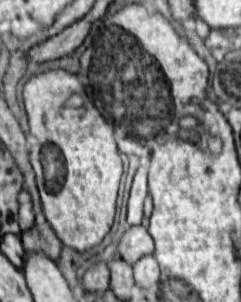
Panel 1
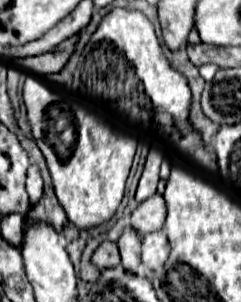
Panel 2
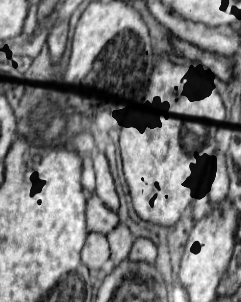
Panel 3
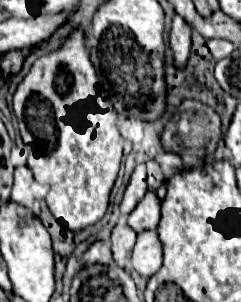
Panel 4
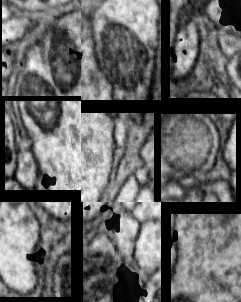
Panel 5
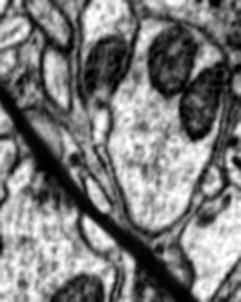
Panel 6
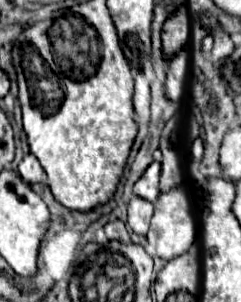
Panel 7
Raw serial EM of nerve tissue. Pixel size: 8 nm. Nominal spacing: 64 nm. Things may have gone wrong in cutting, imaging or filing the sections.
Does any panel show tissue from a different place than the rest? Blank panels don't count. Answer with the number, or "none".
none

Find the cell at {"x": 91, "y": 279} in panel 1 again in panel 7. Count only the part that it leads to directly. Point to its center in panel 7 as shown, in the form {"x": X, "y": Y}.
{"x": 116, "y": 231}

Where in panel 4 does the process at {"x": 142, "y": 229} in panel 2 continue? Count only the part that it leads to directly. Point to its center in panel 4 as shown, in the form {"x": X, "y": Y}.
{"x": 145, "y": 217}

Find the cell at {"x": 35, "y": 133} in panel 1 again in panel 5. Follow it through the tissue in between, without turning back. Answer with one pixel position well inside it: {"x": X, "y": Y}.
{"x": 77, "y": 158}

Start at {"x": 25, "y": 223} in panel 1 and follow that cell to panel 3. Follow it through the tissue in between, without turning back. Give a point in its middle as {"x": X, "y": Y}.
{"x": 219, "y": 184}

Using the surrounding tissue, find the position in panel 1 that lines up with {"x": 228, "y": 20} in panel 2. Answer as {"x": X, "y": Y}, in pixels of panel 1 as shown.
{"x": 239, "y": 0}

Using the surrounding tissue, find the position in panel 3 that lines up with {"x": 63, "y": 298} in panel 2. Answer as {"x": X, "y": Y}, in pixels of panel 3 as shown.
{"x": 183, "y": 298}

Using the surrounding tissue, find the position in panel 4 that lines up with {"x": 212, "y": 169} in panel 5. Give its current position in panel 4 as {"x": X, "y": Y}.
{"x": 217, "y": 156}

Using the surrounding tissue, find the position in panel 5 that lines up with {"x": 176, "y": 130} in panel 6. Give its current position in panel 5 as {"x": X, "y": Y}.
{"x": 62, "y": 113}

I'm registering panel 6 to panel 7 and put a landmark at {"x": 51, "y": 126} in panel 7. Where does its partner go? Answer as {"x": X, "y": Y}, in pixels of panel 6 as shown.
{"x": 193, "y": 133}

